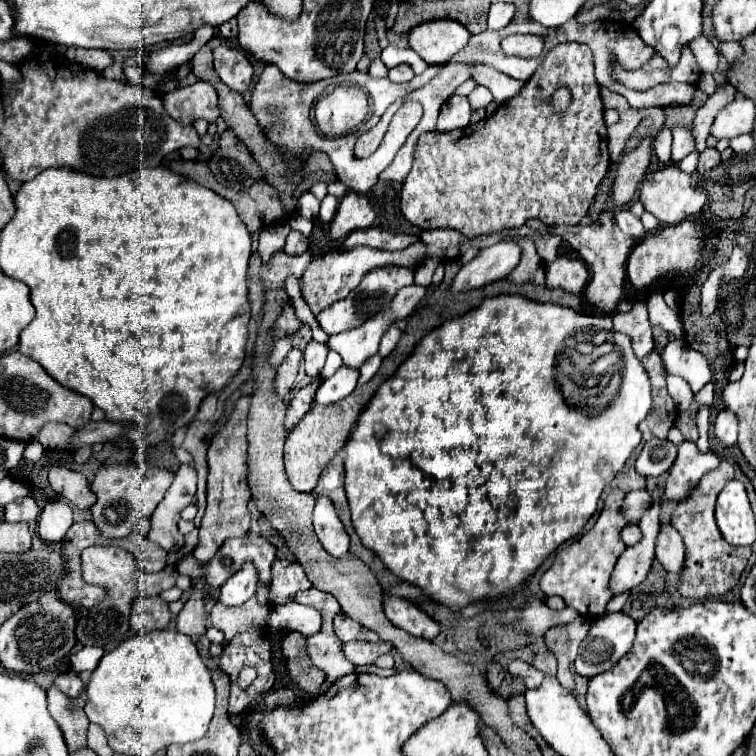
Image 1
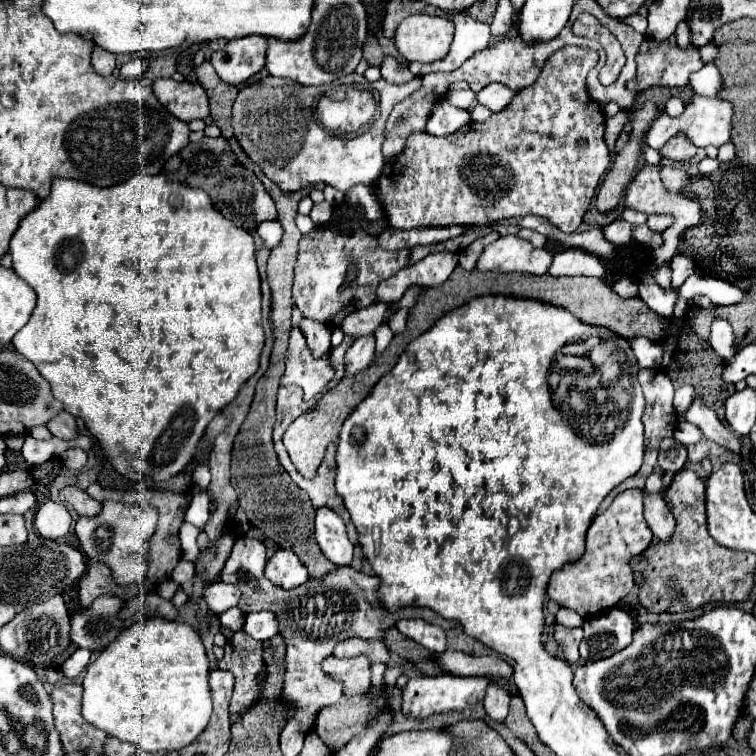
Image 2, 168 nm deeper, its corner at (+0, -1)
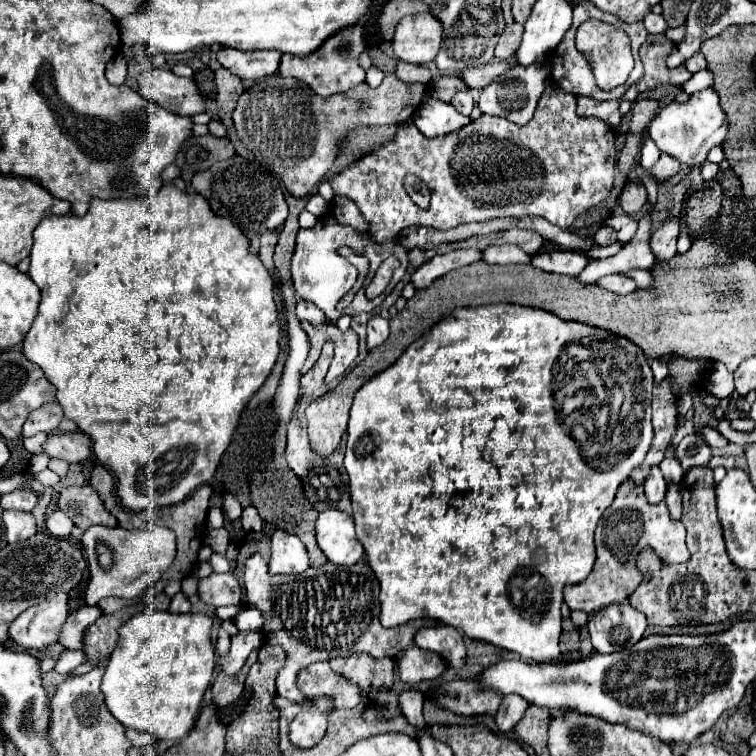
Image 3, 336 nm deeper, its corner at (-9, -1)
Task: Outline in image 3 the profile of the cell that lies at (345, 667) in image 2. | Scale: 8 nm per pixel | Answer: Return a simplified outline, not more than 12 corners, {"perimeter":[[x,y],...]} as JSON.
{"perimeter":[[327,661],[299,671],[307,699],[329,697],[337,709],[363,701],[361,691]]}

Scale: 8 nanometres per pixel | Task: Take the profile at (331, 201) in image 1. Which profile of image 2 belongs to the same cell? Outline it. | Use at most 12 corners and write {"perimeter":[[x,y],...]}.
{"perimeter":[[322,201],[312,207],[310,219],[316,225],[330,221],[332,205]]}

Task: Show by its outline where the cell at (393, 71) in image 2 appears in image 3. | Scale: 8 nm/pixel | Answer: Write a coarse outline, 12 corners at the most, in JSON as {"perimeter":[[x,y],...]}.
{"perimeter":[[397,63],[395,75],[403,83],[431,81],[425,65]]}

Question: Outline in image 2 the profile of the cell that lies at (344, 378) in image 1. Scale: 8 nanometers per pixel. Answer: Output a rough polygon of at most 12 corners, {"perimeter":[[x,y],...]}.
{"perimeter":[[374,335],[356,339],[344,357],[344,377],[374,361]]}

